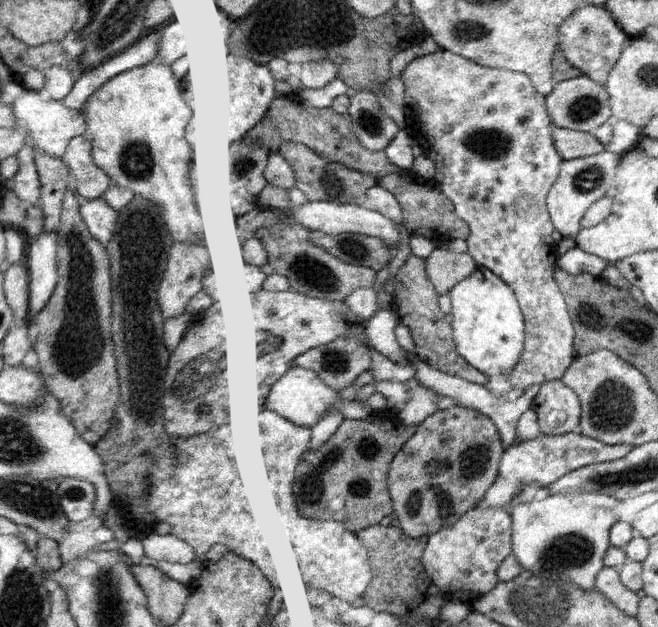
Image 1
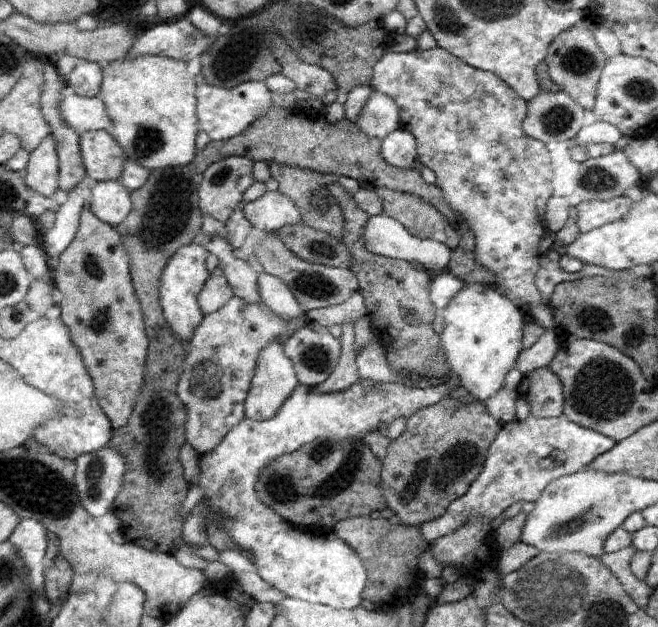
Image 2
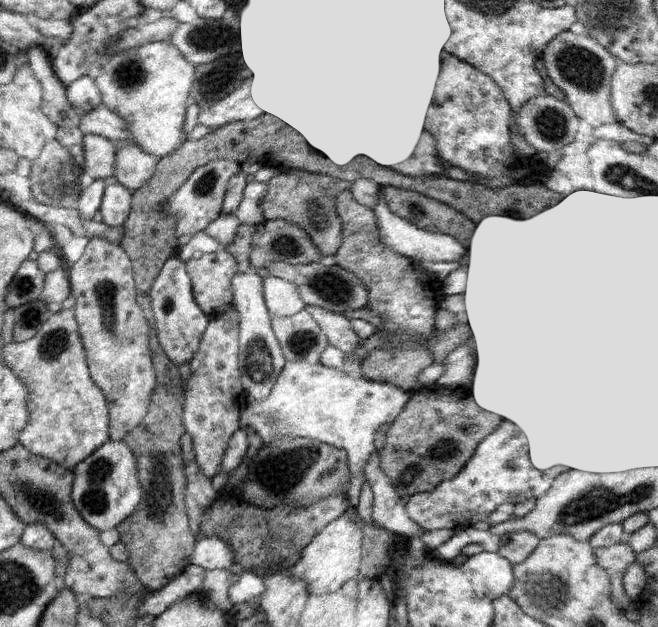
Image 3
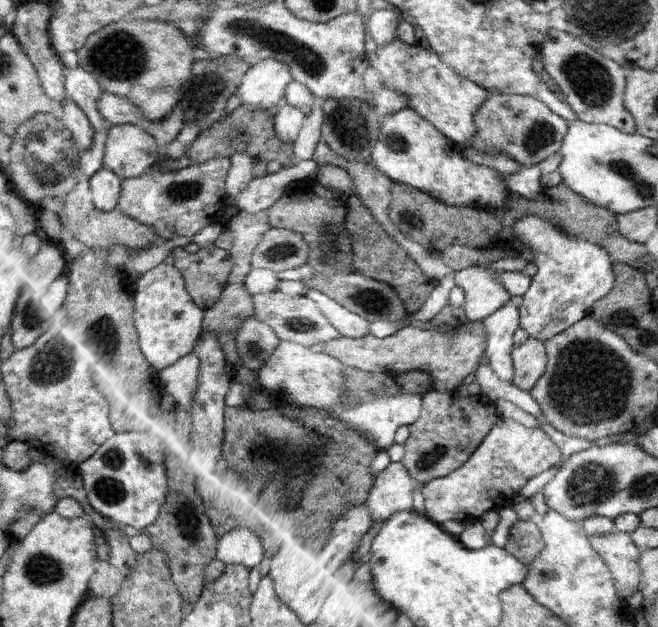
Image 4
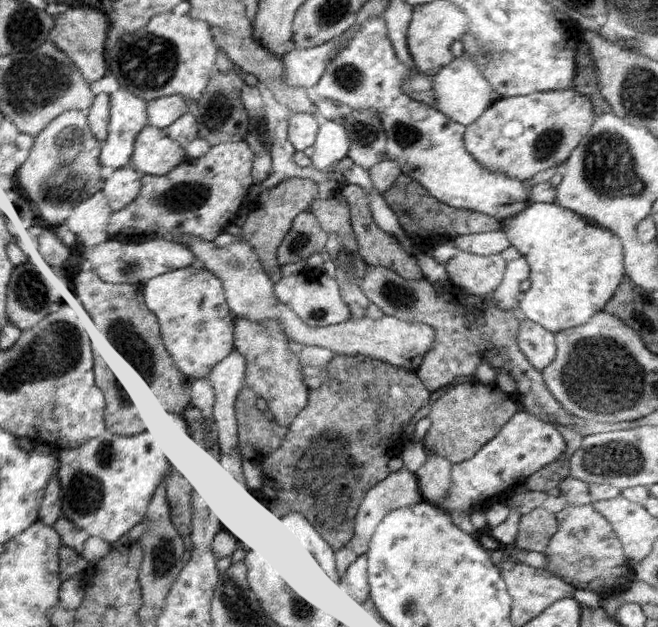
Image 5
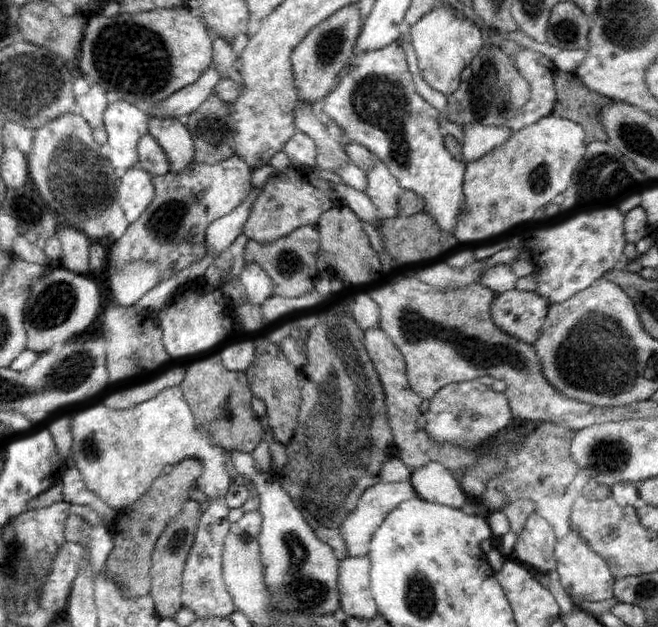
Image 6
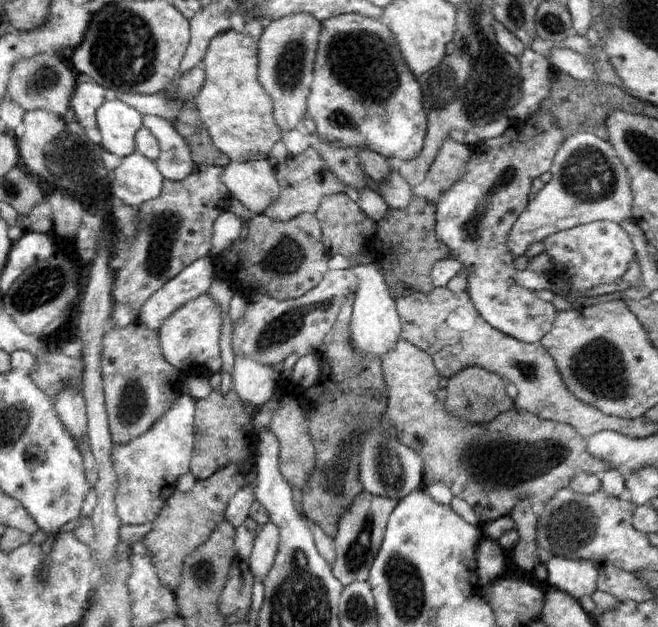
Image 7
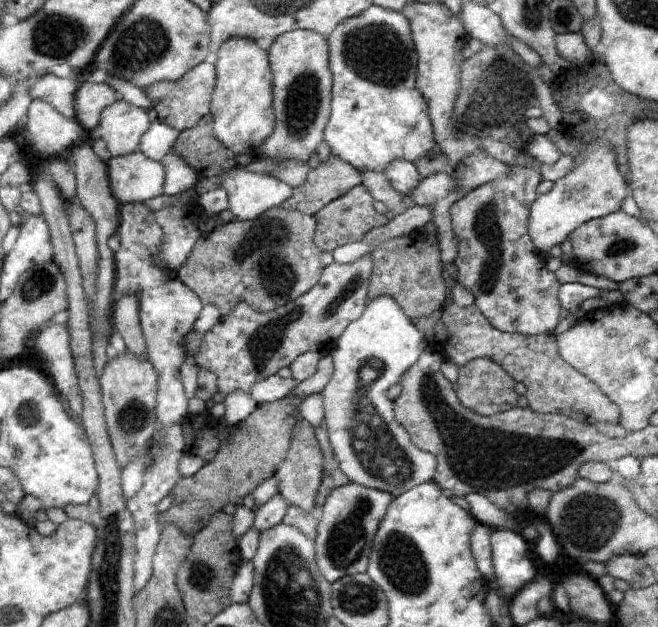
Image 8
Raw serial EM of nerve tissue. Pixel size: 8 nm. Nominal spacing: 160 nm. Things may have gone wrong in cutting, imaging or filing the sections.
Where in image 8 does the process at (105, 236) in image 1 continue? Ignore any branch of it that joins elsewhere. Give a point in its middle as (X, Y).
(135, 178)

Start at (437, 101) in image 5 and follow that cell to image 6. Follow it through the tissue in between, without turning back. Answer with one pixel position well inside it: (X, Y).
(479, 141)

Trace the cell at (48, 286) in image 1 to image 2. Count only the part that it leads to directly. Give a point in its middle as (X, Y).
(57, 240)

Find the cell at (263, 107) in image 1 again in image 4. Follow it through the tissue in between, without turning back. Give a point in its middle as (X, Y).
(266, 84)

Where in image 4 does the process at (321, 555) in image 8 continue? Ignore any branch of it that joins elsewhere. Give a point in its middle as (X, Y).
(392, 493)

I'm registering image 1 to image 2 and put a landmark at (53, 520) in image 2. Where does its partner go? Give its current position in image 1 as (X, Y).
(40, 523)

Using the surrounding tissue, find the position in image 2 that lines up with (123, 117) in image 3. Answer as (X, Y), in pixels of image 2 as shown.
(125, 111)

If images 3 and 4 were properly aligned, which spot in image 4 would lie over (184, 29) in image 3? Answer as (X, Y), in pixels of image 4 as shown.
(180, 18)

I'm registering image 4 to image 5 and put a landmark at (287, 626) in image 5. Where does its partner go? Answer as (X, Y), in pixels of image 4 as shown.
(315, 609)

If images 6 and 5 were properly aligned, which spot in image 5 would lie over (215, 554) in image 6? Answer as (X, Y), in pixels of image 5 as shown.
(207, 593)

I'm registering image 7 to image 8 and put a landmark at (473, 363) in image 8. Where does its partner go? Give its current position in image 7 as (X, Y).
(469, 357)

